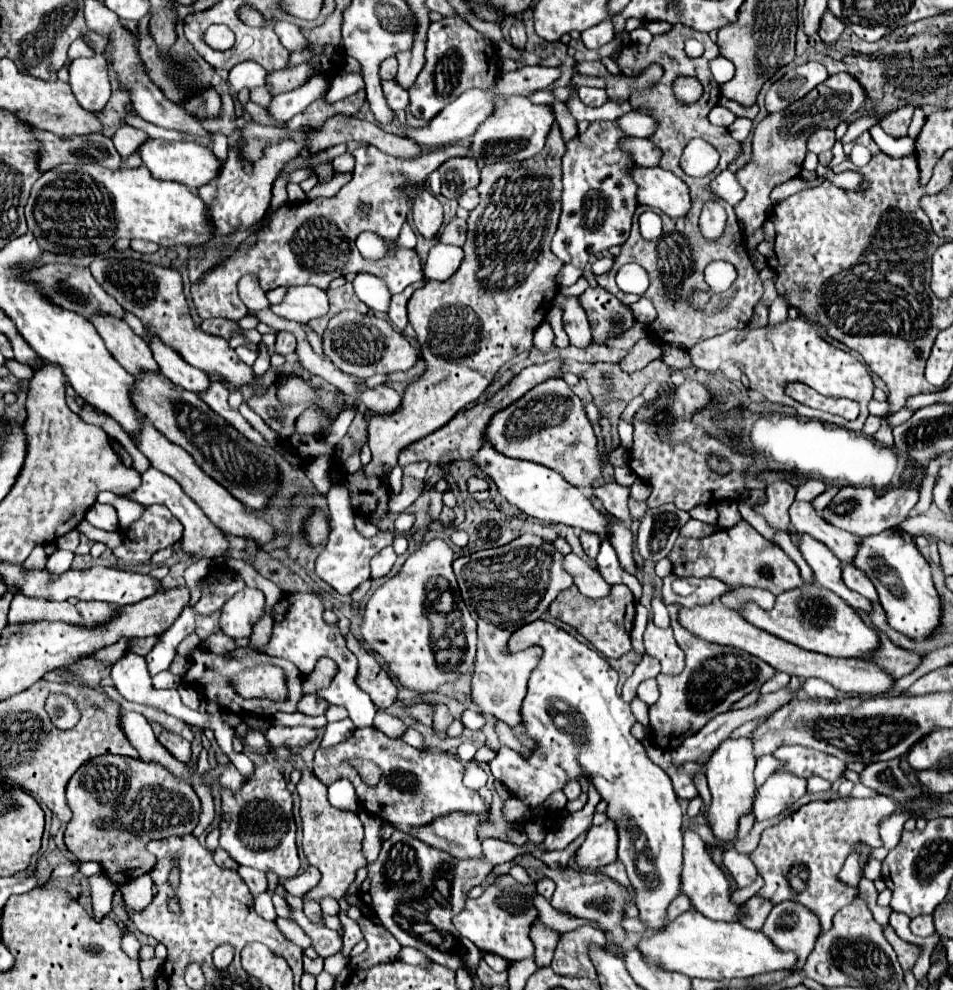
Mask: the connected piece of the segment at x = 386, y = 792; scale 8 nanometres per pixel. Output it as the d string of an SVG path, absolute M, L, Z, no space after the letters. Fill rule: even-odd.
M375 728L355 730L355 736L351 740L325 752L317 750L313 760L313 772L325 786L341 778L351 780L367 812L373 812L383 820L393 820L393 824L401 824L401 828L427 824L427 820L433 820L453 810L467 810L467 812L481 812L481 814L485 814L487 810L479 794L475 790L465 788L463 784L465 768L457 758L449 756L447 752L433 754L427 750L417 750L401 740L387 738L383 732ZM351 758L367 758L375 762L381 770L379 784L377 786L365 784L359 772L353 768Z

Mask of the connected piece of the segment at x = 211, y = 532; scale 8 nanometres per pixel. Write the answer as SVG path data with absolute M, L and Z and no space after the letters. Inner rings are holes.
M149 468L147 472L141 474L141 488L137 488L137 492L131 492L129 498L131 500L137 500L145 506L151 506L151 504L165 504L173 516L177 516L177 520L181 520L181 524L185 526L185 532L183 532L183 550L185 552L191 552L199 558L217 558L217 556L223 556L223 552L227 550L227 540L223 538L223 532L219 528L215 528L209 518L201 512L201 508L181 490L181 486L169 478L167 474L155 470L155 468Z

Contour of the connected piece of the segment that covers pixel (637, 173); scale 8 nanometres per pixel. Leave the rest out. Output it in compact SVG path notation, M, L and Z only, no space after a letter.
M631 166L627 174L637 184L639 204L659 208L671 218L681 218L689 210L689 188L669 170L659 166Z

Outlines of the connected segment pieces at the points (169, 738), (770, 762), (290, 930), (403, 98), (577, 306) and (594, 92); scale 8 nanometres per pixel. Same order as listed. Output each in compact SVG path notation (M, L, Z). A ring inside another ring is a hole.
M161 732L159 736L157 736L157 740L169 750L169 752L173 752L173 756L177 756L179 760L183 760L183 762L191 762L191 744L185 740L185 738L181 738L181 736L177 736L177 734L173 734L173 732Z
M761 756L755 766L755 786L759 788L759 784L765 782L775 768L777 768L777 760L773 756Z
M275 920L277 922L277 928L281 930L281 934L289 940L289 942L293 942L295 946L301 946L303 950L305 948L309 948L311 946L311 940L305 936L305 932L295 924L295 922L289 922L289 920Z
M395 80L391 82L381 82L381 88L383 88L383 94L385 94L385 100L387 100L387 106L397 112L397 110L407 110L409 106L409 94L407 90L403 90Z
M557 292L555 304L563 308L563 328L575 346L589 346L591 344L591 330L589 330L589 320L587 312L579 302L579 296L565 296Z
M581 86L581 88L577 88L577 92L579 92L579 98L581 98L581 102L583 104L587 104L587 106L603 106L607 100L605 100L605 90L601 90L601 88L591 88L591 86Z

